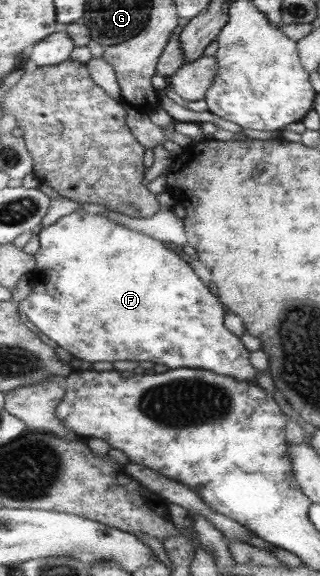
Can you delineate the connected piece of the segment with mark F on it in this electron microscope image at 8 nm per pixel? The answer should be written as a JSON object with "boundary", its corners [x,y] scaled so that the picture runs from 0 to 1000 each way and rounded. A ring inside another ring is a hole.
{"boundary":[[[241,366],[197,375],[166,392],[119,399],[109,405],[125,422],[125,432],[109,443],[113,470],[100,477],[103,495],[100,507],[69,523],[63,523],[63,540],[72,542],[88,556],[103,561],[134,582],[147,583],[178,595],[181,602],[197,604],[256,627],[278,630],[341,628],[366,632],[384,625],[384,632],[397,625],[472,625],[484,632],[516,632],[528,639],[628,639],[659,646],[691,648],[691,653],[716,653],[734,656],[747,663],[778,663],[778,667],[803,665],[809,653],[806,641],[784,632],[788,611],[778,609],[753,587],[734,580],[722,580],[703,569],[703,549],[709,542],[678,521],[678,514],[634,493],[628,483],[609,476],[609,469],[597,465],[584,451],[566,450],[559,436],[544,429],[506,422],[500,417],[459,410],[453,405],[434,403],[428,398],[403,396],[397,391],[378,389],[353,382],[334,373],[278,372],[278,368]]]}

